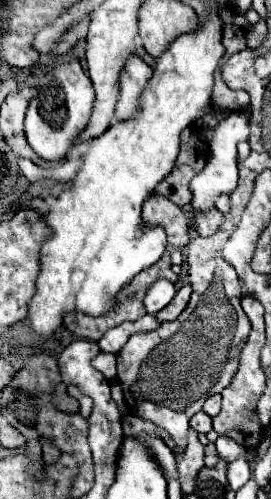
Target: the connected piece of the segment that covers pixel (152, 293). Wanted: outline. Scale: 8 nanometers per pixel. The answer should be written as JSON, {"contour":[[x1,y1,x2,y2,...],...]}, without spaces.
{"contour":[[158,280,156,284,152,284,146,298,144,298,144,306,146,306,148,314,160,312,166,304,170,304,174,294,176,294,176,286,168,280]]}

